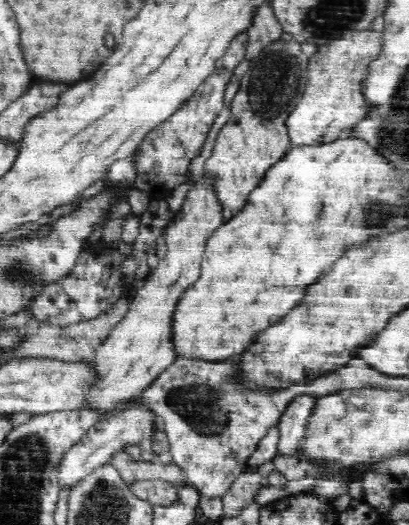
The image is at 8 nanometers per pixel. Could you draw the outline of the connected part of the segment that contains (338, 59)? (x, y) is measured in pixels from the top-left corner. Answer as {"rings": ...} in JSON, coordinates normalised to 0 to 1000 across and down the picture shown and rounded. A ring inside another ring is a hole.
{"rings":[[[907,53],[883,59],[851,57],[829,74],[778,88],[780,95],[758,112],[753,154],[743,158],[731,196],[721,202],[726,208],[716,210],[704,227],[714,276],[795,272],[797,267],[824,265],[902,223],[912,204],[907,196],[897,196],[897,181],[888,181],[890,158],[900,150],[907,124],[927,118],[932,105],[941,105],[941,65],[946,59],[917,59]]]}

